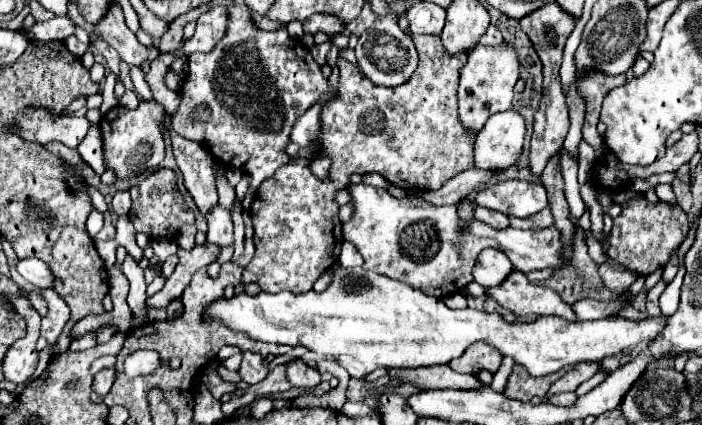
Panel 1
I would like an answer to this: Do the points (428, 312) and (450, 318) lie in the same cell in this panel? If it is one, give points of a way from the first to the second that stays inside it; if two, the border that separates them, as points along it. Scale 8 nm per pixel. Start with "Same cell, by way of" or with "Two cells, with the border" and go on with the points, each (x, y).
Same cell, by way of (439, 316)

